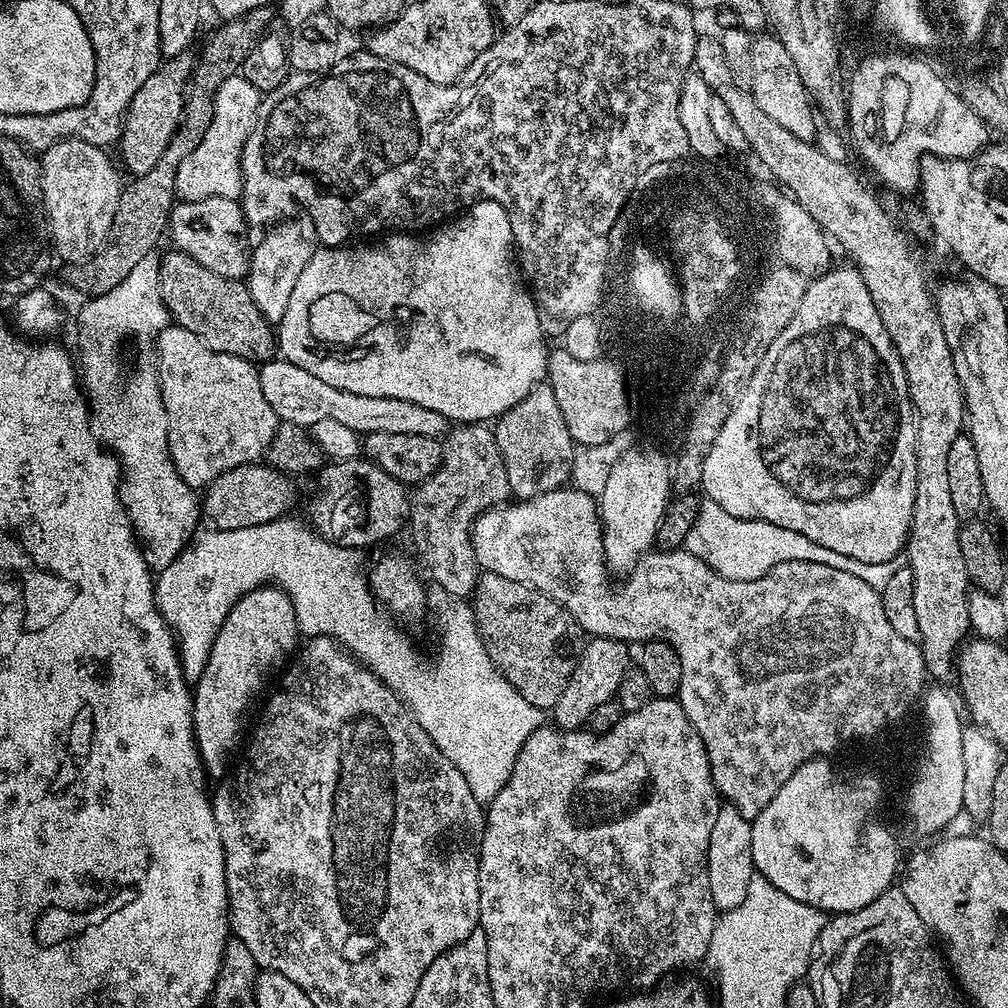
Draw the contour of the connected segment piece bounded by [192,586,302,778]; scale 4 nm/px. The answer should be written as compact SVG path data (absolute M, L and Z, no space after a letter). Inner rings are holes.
M261 586L248 592L226 614L218 638L214 638L210 658L192 692L192 722L196 725L200 763L211 777L225 775L248 703L259 694L260 687L275 668L285 667L286 661L297 651L296 639L301 636L290 598L275 586Z

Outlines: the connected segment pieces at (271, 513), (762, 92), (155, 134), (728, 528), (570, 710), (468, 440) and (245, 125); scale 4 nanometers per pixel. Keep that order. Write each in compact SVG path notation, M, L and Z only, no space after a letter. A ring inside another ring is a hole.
M253 462L238 466L234 470L226 470L226 474L214 478L214 482L203 489L203 519L213 528L242 530L246 526L262 526L271 520L287 517L291 513L288 511L296 504L296 484L292 480L295 479L289 473L280 472L266 462Z
M774 34L753 35L750 46L750 91L754 102L768 117L774 118L778 126L790 130L794 138L802 138L809 142L815 141L816 124L818 116L814 111L814 105L809 97L808 91L802 86L802 78L798 78L798 66L790 59L790 53L786 46Z
M191 55L174 56L165 59L146 82L142 82L142 90L134 94L128 111L124 113L124 128L120 132L118 149L124 159L123 167L132 171L133 177L147 174L150 166L162 158L162 150L170 146L170 138L180 125L180 115L184 113L184 97L192 78L194 60Z
M703 499L699 508L698 518L690 528L690 533L684 539L685 551L701 558L716 573L722 574L724 578L731 581L753 581L760 578L773 569L778 562L784 562L784 552L776 552L776 532L785 532L785 527L774 526L773 523L762 522L761 520L746 520L734 518L727 514L726 510L709 499Z
M607 636L591 637L581 647L580 657L574 666L574 674L570 674L570 682L566 682L566 690L562 690L562 698L558 698L554 709L555 727L569 730L580 730L585 727L594 714L597 706L602 702L613 699L618 685L622 682L622 674L626 674L630 667L630 648L622 640L610 640Z
M461 423L443 437L442 443L444 457L438 470L411 497L412 544L420 555L419 563L428 567L448 598L468 598L475 593L482 569L476 561L469 525L460 521L460 504L496 506L509 499L510 489L496 433L487 423Z
M243 74L226 78L226 82L218 86L210 130L206 130L202 142L198 142L196 149L186 154L186 158L182 158L182 166L178 166L176 195L181 201L202 198L241 199L244 183L240 155L250 130L256 124L261 99L262 93L250 82L246 82Z

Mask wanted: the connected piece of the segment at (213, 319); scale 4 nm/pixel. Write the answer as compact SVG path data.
M179 250L163 253L160 262L160 293L168 308L168 315L179 327L190 330L200 343L210 350L237 356L243 360L263 362L278 348L273 325L254 306L250 290L243 279L231 280L206 270L194 258Z

